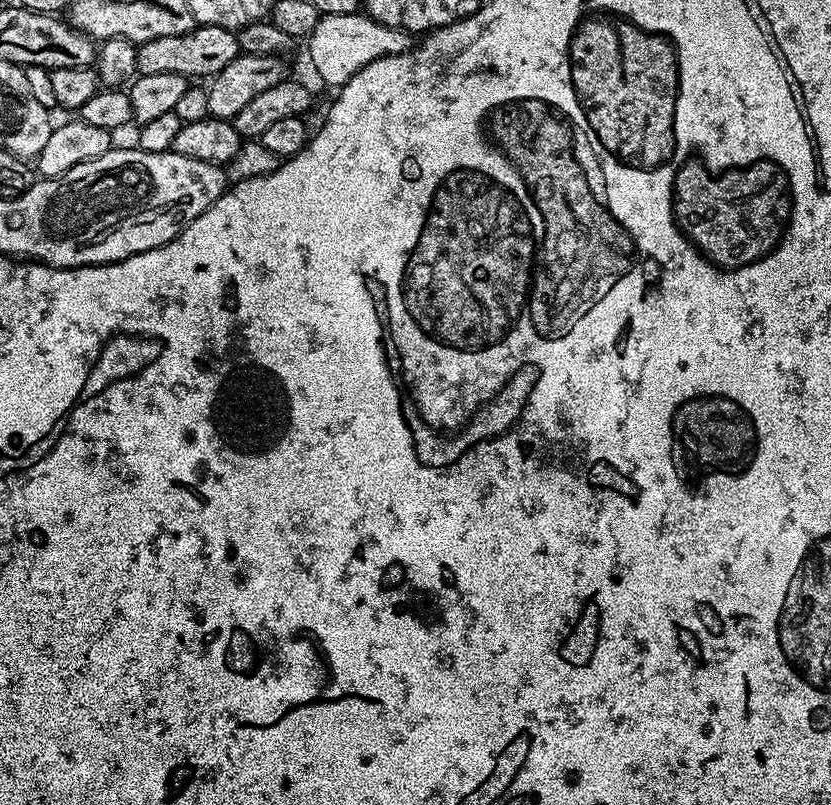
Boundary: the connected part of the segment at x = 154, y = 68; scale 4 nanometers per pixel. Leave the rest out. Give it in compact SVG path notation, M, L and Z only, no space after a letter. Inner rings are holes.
M202 24L191 28L186 34L173 34L167 38L154 38L138 47L137 73L141 76L150 74L182 74L189 78L217 76L234 58L241 56L240 37L233 29L222 26Z

